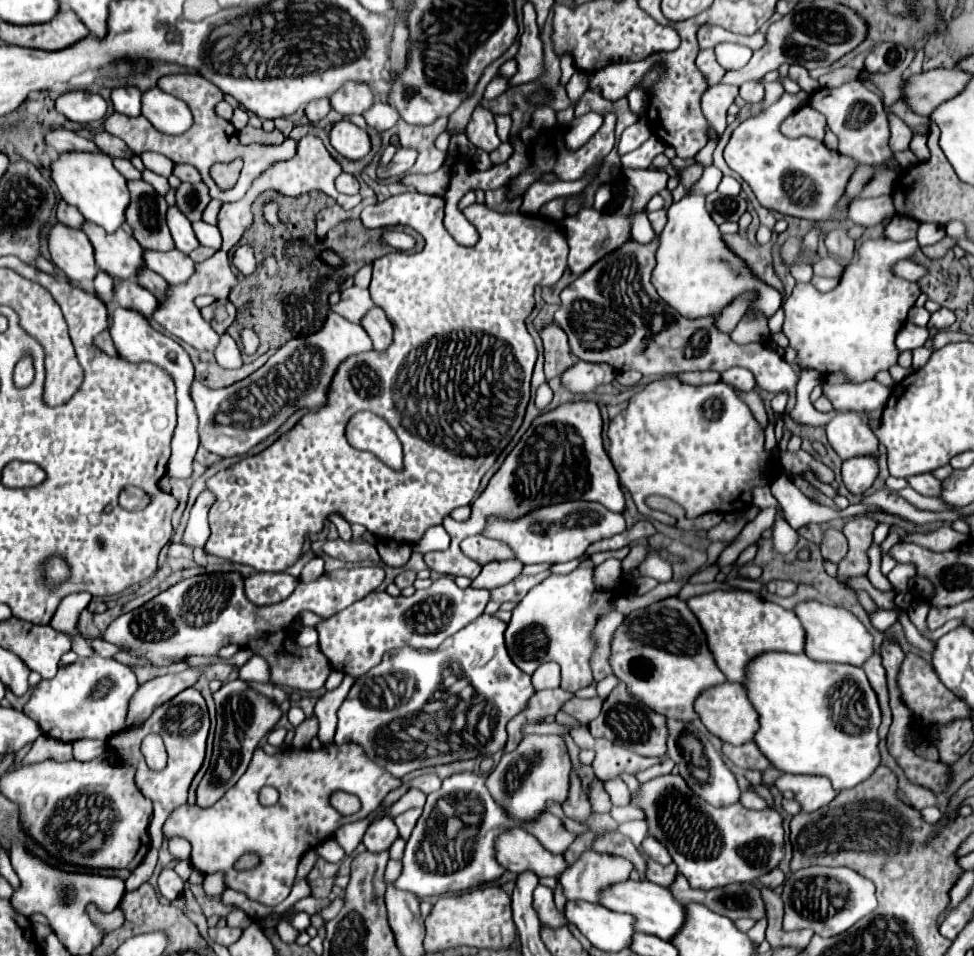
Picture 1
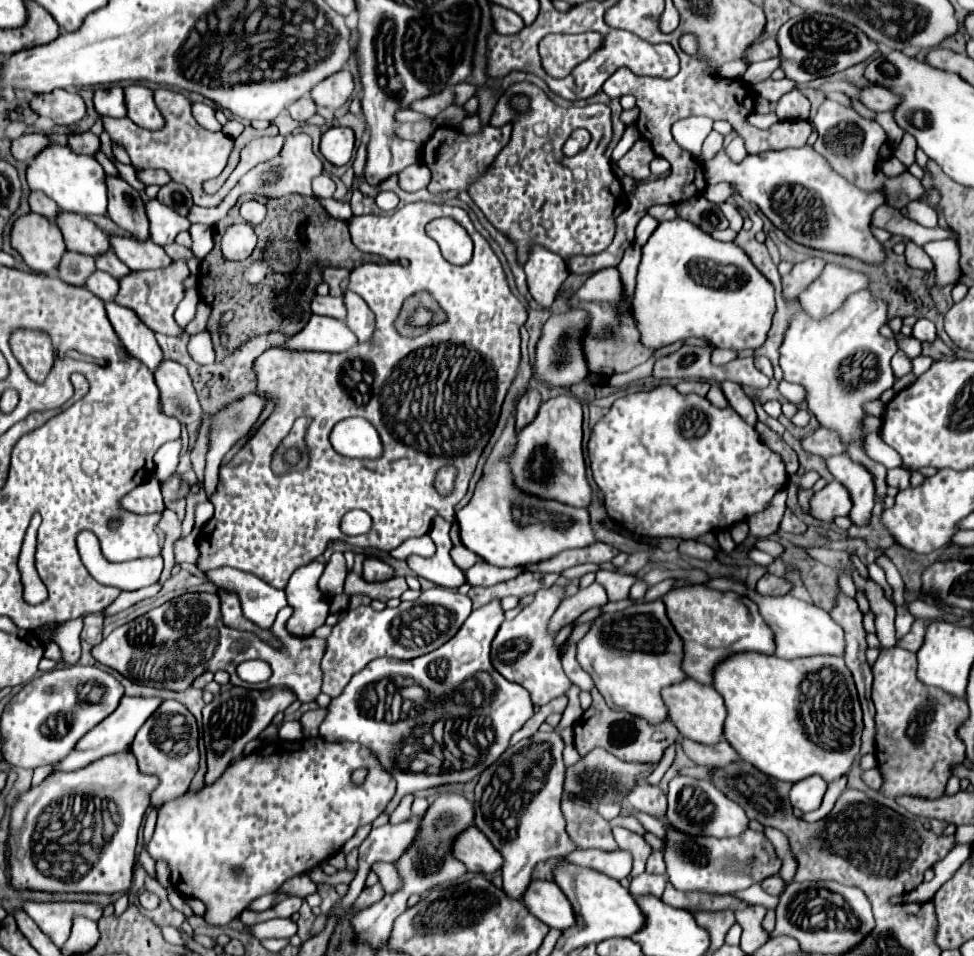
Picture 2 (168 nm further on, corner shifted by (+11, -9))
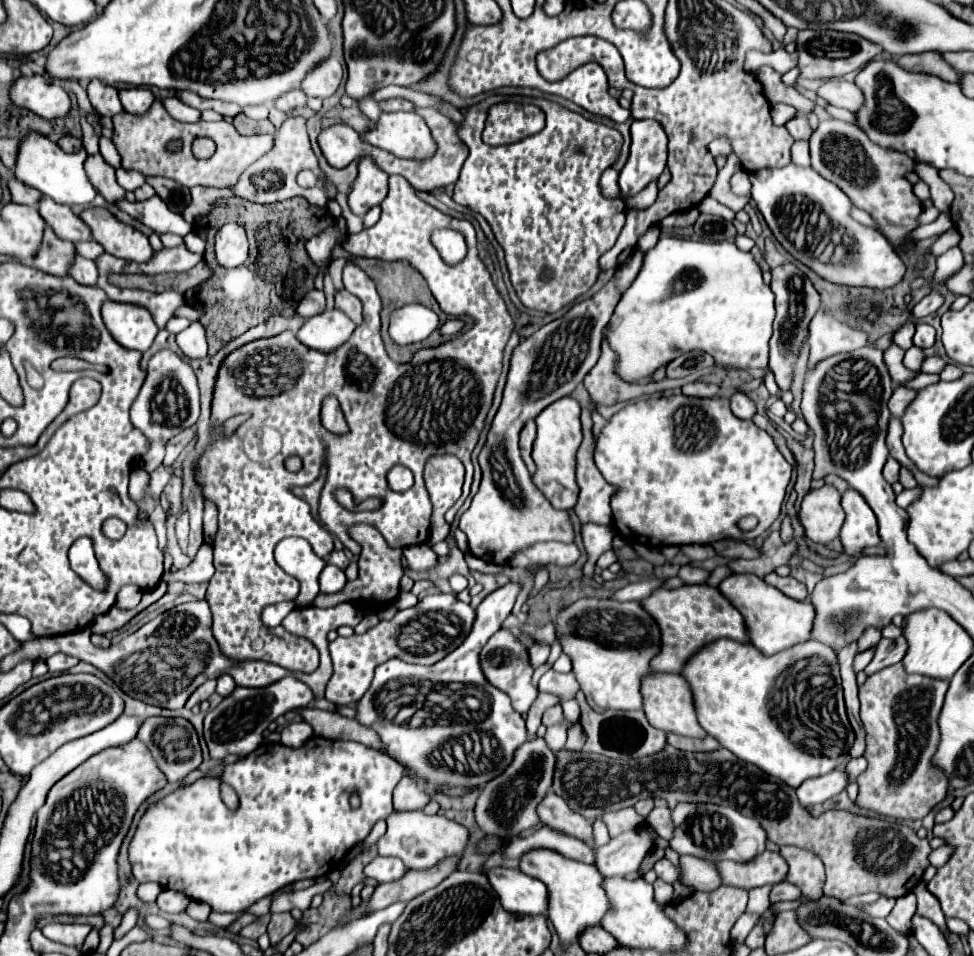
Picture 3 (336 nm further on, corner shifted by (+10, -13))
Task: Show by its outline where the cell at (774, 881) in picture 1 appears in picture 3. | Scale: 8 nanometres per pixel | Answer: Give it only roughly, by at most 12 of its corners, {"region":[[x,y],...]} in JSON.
{"region":[[790,882],[772,886],[770,902],[798,900],[800,888]]}

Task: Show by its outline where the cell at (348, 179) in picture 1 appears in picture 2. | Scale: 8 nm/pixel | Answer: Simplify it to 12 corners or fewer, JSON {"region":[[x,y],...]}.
{"region":[[327,174],[313,180],[317,198],[331,198],[335,182]]}

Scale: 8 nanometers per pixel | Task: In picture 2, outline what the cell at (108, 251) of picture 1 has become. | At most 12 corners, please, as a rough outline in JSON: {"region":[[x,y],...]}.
{"region":[[61,210],[55,224],[67,250],[95,256],[111,248],[107,232]]}

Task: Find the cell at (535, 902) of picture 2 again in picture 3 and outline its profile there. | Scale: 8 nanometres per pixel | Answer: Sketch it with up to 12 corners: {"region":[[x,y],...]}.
{"region":[[510,868],[486,876],[508,912],[548,916],[544,882]]}

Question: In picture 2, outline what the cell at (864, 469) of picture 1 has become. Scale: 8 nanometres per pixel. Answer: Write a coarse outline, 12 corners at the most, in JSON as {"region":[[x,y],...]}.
{"region":[[829,482],[809,500],[809,514],[833,522],[851,510],[849,492]]}

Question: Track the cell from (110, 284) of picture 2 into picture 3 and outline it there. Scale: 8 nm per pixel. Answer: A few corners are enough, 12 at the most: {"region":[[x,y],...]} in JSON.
{"region":[[76,256],[70,272],[82,286],[98,284],[98,266]]}

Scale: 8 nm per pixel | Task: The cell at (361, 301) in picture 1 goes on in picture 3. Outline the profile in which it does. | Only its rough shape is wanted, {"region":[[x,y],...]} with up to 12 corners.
{"region":[[320,290],[308,292],[298,306],[302,318],[326,310]]}

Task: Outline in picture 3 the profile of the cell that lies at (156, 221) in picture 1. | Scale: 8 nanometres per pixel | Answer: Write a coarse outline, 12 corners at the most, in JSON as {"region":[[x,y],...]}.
{"region":[[100,154],[88,156],[86,172],[108,204],[126,200],[116,170]]}

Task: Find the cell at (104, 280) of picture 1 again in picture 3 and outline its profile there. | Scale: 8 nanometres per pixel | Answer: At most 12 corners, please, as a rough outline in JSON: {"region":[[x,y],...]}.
{"region":[[44,230],[34,266],[52,276],[68,276],[76,258],[72,242]]}

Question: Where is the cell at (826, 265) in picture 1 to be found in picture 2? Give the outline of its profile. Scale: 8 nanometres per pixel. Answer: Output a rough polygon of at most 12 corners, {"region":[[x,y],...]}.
{"region":[[819,258],[793,264],[781,276],[783,296],[797,300],[823,272]]}

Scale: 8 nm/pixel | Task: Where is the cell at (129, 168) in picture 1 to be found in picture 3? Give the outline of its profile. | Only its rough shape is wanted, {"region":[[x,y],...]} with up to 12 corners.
{"region":[[82,116],[82,142],[88,154],[98,154],[94,126]]}

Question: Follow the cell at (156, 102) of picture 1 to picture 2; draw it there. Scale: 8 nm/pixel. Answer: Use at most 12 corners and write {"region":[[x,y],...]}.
{"region":[[125,88],[127,116],[141,128],[163,128],[153,92]]}

